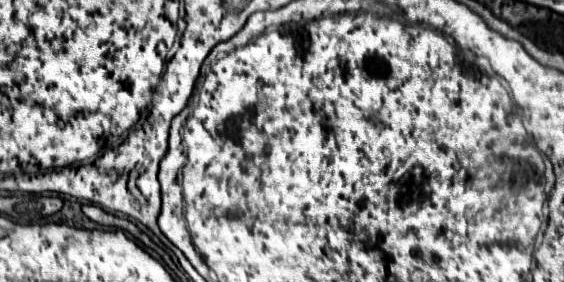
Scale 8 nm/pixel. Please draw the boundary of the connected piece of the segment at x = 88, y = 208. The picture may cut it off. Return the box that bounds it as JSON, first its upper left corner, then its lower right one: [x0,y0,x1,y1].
[82,204,136,232]

